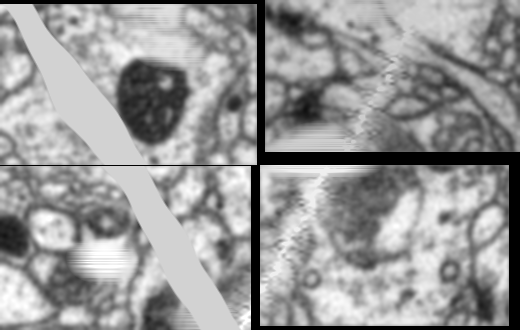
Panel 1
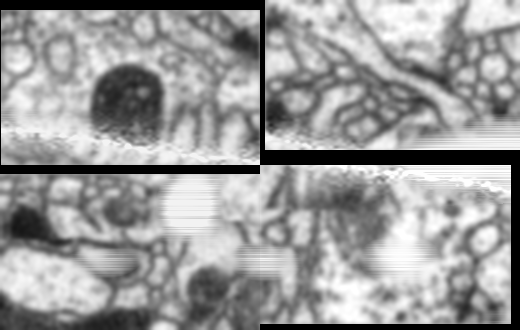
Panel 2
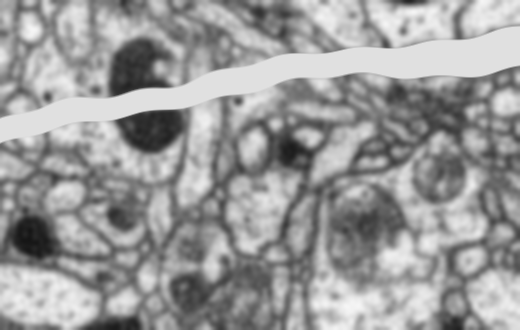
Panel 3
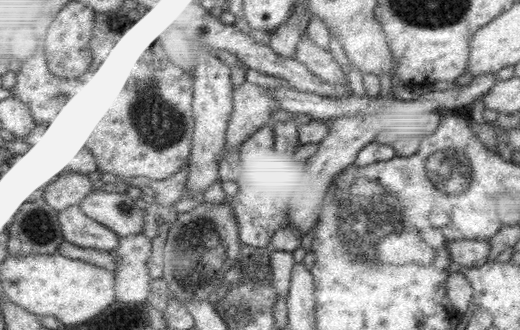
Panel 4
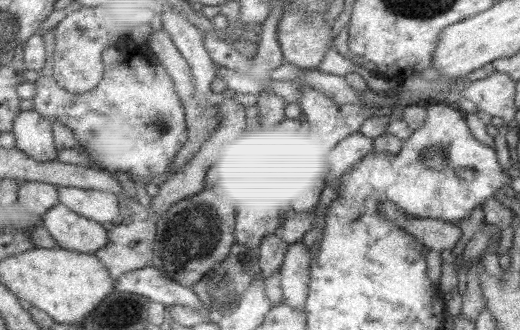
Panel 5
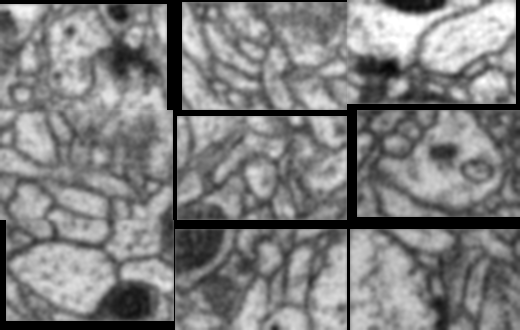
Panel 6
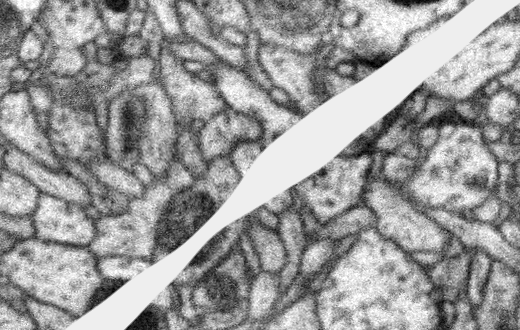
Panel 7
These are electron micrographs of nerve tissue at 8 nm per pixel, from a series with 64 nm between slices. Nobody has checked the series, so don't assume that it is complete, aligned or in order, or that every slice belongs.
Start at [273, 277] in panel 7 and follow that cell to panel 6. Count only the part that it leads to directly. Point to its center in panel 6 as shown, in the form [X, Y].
[256, 308]

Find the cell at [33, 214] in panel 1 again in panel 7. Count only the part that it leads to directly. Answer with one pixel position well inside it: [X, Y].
[57, 222]

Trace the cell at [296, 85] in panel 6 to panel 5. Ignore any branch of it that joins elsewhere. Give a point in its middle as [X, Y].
[329, 123]

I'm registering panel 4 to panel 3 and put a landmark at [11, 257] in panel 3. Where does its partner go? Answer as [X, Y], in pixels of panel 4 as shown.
[19, 245]

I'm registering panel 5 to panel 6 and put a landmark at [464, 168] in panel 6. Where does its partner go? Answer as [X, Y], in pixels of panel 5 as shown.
[454, 171]

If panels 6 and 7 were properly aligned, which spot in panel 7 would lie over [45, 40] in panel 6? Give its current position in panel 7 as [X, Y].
[46, 29]

